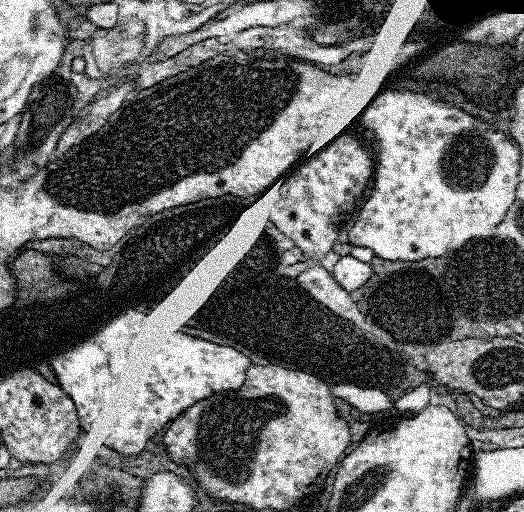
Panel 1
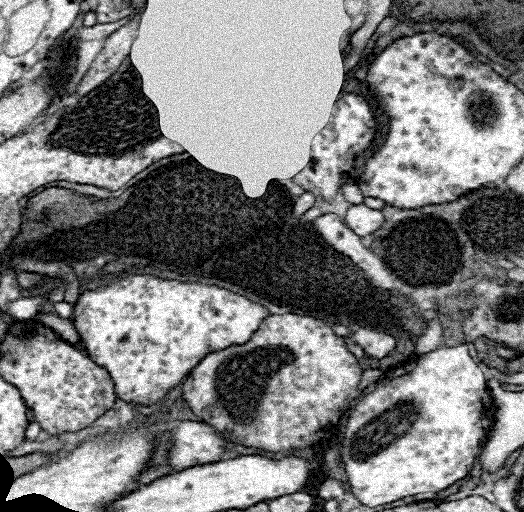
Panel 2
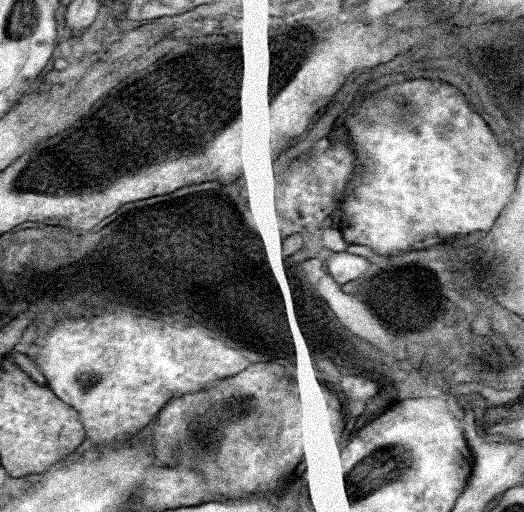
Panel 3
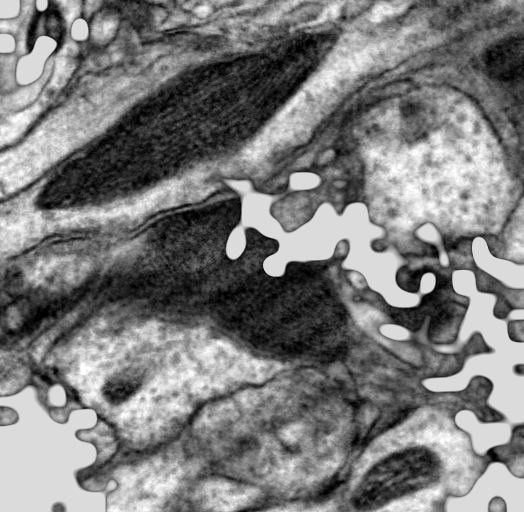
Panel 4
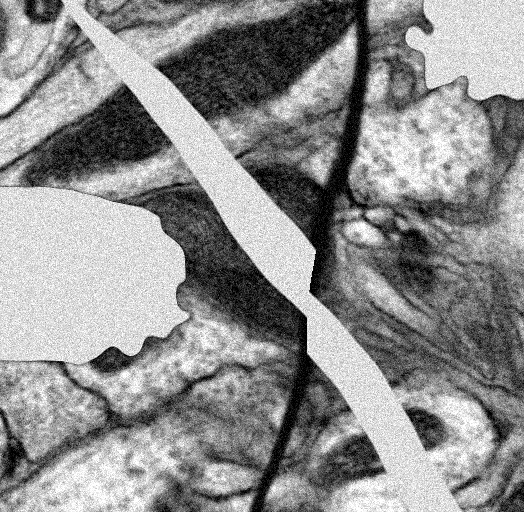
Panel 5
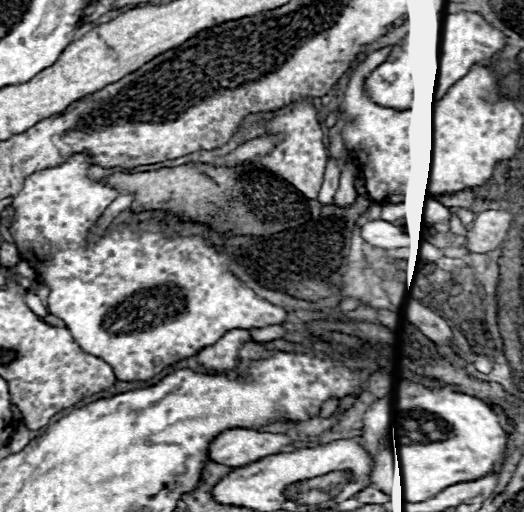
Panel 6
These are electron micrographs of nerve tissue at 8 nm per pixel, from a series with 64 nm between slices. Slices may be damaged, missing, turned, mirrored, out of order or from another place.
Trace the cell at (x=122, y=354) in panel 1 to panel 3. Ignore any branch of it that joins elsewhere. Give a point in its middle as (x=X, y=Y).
(x=120, y=370)

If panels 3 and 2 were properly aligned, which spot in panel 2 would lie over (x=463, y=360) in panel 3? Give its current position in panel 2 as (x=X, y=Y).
(x=483, y=310)

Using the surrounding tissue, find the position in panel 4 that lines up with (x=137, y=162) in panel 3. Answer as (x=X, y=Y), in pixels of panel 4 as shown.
(x=168, y=172)

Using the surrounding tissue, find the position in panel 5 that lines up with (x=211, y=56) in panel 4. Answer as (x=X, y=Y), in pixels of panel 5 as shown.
(x=237, y=17)

